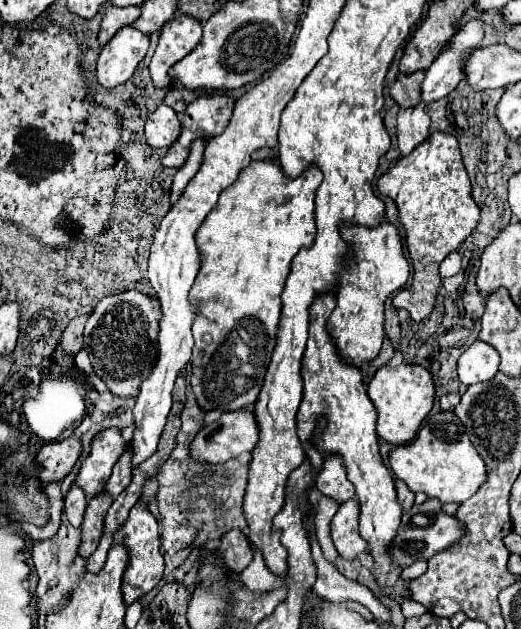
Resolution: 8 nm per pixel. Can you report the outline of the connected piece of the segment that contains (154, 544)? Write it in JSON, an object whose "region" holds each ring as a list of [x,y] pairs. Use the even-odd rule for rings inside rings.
{"region":[[[137,503],[131,509],[127,523],[121,529],[117,529],[117,533],[113,537],[113,545],[127,547],[129,563],[123,573],[123,599],[125,599],[125,605],[131,605],[133,601],[141,599],[145,593],[149,593],[159,583],[159,579],[163,577],[163,567],[165,567],[163,555],[159,551],[159,545],[161,545],[159,543],[159,525],[157,525],[155,517],[147,511],[147,507],[143,507],[143,503]]]}

